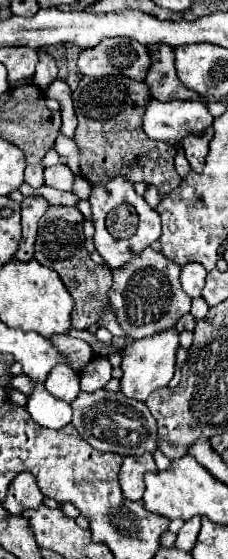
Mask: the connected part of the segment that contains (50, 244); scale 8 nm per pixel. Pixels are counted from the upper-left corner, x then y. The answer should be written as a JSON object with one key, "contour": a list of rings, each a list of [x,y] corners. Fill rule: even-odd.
{"contour":[[[50,206],[38,224],[38,238],[34,244],[34,258],[60,274],[64,286],[74,298],[74,310],[70,314],[72,328],[88,330],[92,324],[98,324],[98,318],[108,310],[108,290],[112,284],[112,272],[106,266],[92,262],[90,254],[84,248],[84,216],[76,206]]]}

